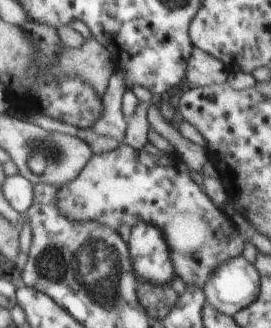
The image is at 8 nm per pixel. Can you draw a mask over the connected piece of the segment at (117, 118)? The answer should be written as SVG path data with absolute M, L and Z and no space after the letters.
M118 68L113 71L113 74L109 79L109 86L105 91L103 98L103 112L101 118L93 125L92 130L94 133L100 135L106 135L108 137L113 137L117 139L120 143L125 138L125 133L127 130L127 119L122 114L122 95L127 91L127 81L125 80L125 71L122 68Z

